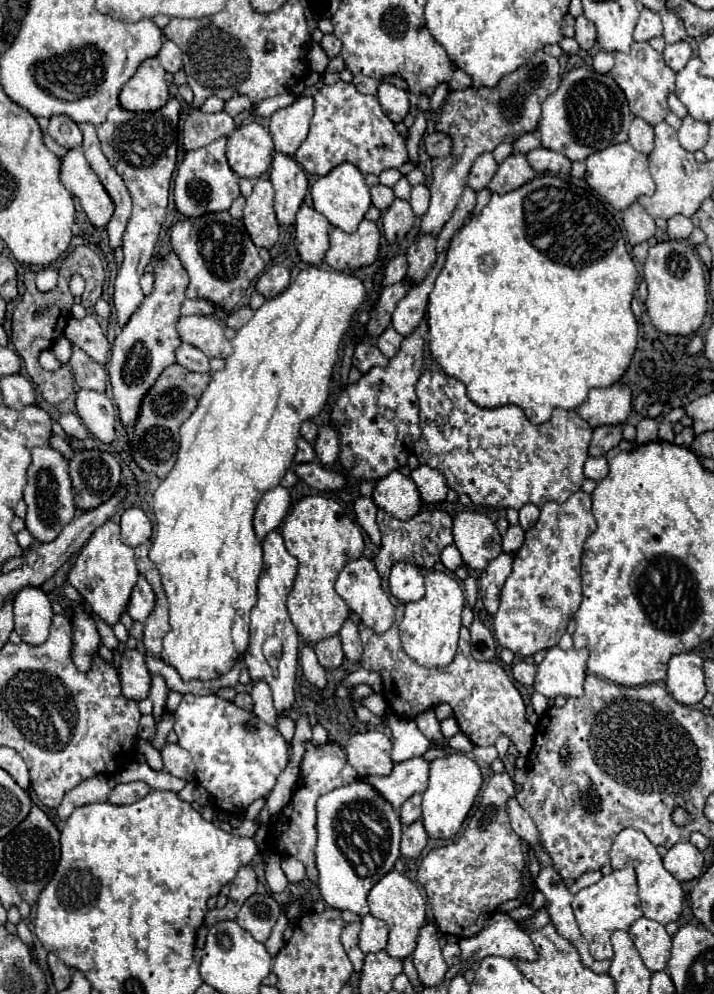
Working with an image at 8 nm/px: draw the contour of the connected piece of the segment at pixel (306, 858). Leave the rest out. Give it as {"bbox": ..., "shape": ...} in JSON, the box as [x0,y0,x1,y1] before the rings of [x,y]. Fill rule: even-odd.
{"bbox":[274,742,360,882],"shape":[[[312,742],[306,744],[306,754],[300,766],[300,772],[304,776],[304,784],[294,792],[292,802],[280,812],[276,824],[274,824],[274,848],[294,856],[306,866],[306,876],[316,882],[316,862],[314,862],[314,846],[316,846],[316,800],[322,794],[332,792],[334,788],[346,786],[356,782],[360,776],[352,766],[346,762],[346,754],[338,744],[324,744],[316,748]],[[280,836],[280,840],[278,840]]]}

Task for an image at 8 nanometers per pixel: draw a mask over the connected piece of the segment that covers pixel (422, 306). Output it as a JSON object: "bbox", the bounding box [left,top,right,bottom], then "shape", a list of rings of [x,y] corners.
{"bbox":[392,250,446,336],"shape":[[[446,250],[438,254],[438,260],[436,264],[432,266],[432,270],[428,272],[428,276],[416,284],[396,306],[394,314],[392,314],[392,326],[402,334],[402,336],[408,336],[422,320],[424,312],[426,312],[426,304],[428,304],[428,294],[432,292],[432,286],[434,286],[434,280],[438,278],[442,266],[444,266],[444,260],[446,260]]]}

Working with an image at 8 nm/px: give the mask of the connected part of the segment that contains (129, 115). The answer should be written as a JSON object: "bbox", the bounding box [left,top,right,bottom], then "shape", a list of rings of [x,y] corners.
{"bbox":[98,98,180,326],"shape":[[[170,98],[166,106],[162,106],[156,112],[128,112],[116,106],[108,112],[106,122],[98,126],[102,152],[112,162],[116,172],[124,178],[124,184],[132,196],[132,216],[128,220],[122,240],[124,262],[114,282],[114,308],[120,326],[124,326],[124,322],[136,312],[136,306],[144,300],[138,280],[152,260],[154,246],[158,242],[167,214],[168,194],[170,194],[168,188],[172,172],[176,168],[178,118],[180,118],[180,102],[176,98]]]}

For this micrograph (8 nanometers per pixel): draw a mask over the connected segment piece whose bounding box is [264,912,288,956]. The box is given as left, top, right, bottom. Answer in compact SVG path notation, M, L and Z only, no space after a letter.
M282 912L280 918L278 918L278 922L276 922L276 926L274 926L274 930L272 930L272 936L270 936L268 942L264 944L266 950L268 950L272 956L276 956L276 954L280 952L280 948L282 948L282 932L286 930L286 926L288 926L288 918L286 918L286 914Z

